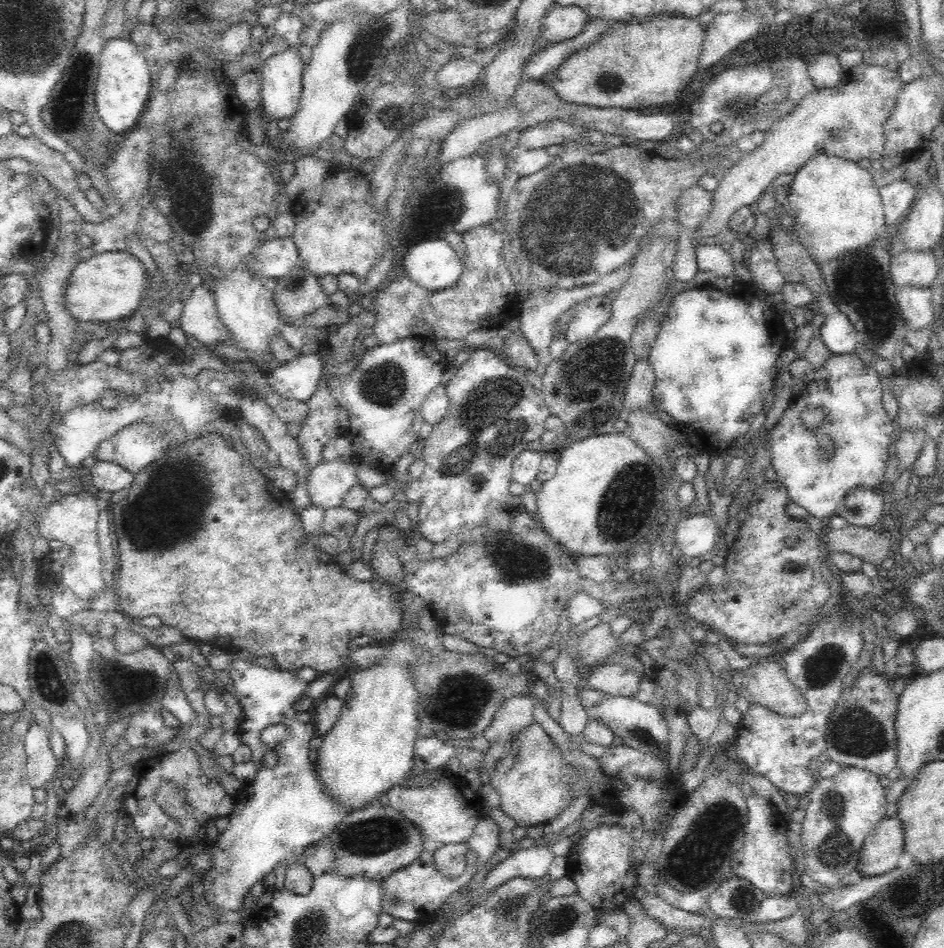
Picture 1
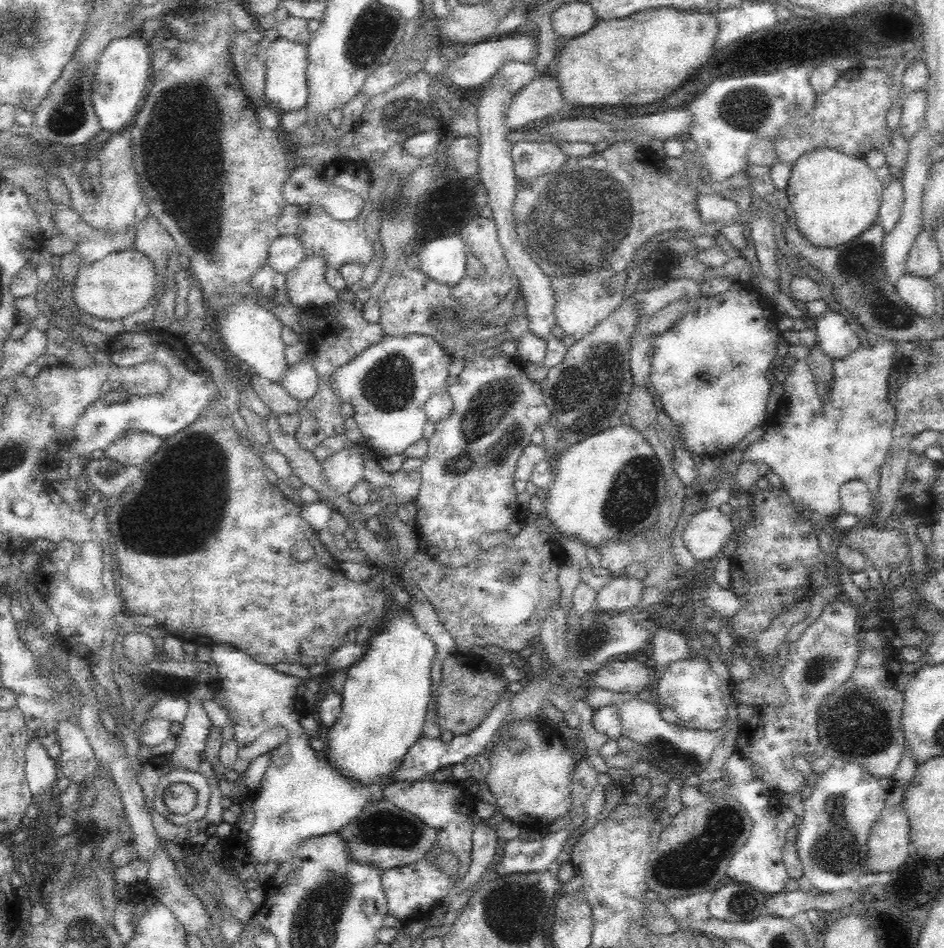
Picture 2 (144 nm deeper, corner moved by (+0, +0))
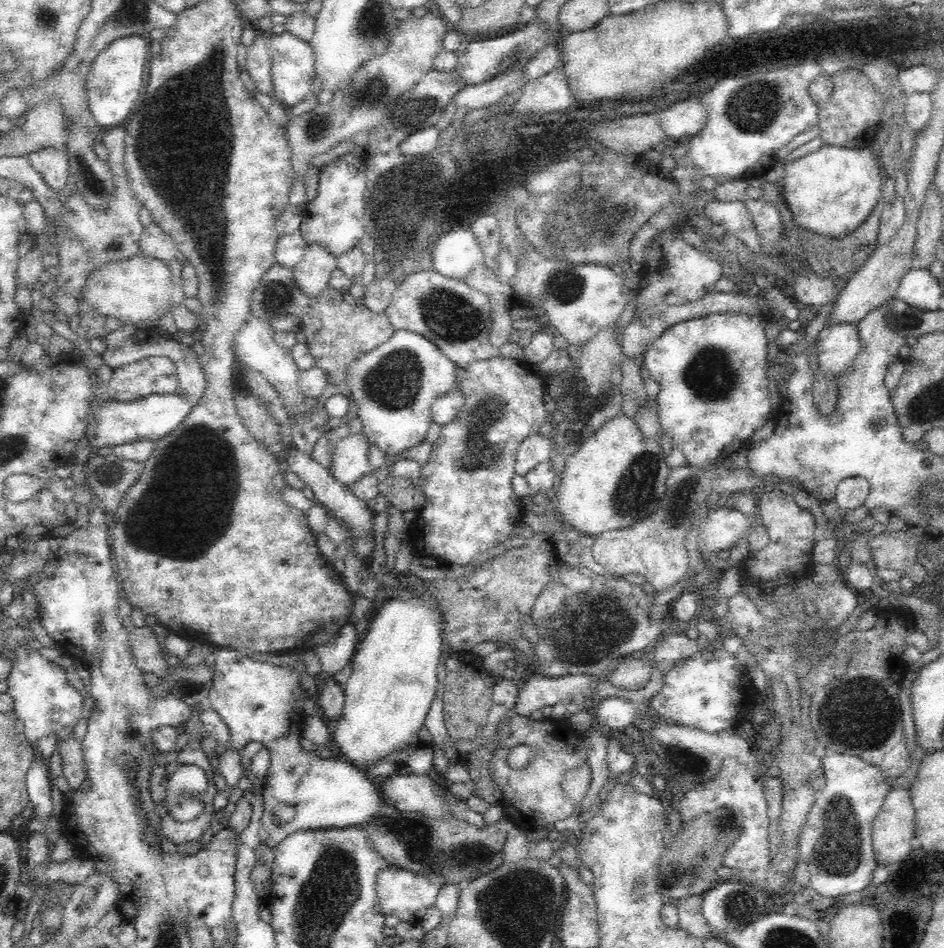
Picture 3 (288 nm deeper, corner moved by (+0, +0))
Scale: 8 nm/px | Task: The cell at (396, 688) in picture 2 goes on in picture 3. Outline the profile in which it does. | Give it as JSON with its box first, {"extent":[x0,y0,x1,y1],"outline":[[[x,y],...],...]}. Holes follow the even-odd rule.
{"extent":[318,594,446,770],"outline":[[[420,594],[414,600],[394,598],[384,608],[380,608],[372,624],[368,626],[368,634],[364,636],[352,658],[352,674],[346,686],[340,686],[330,678],[324,682],[318,696],[320,710],[324,712],[322,718],[326,722],[336,722],[332,728],[334,742],[354,768],[360,766],[362,770],[368,770],[368,766],[384,760],[388,754],[402,752],[406,746],[410,746],[416,734],[420,736],[430,704],[436,698],[436,668],[444,644],[446,640],[440,628],[440,612],[430,606],[426,594]]]}

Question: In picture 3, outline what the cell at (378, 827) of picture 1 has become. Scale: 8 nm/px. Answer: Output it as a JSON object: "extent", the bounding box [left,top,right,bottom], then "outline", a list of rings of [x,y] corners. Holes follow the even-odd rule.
{"extent":[360,806,514,886],"outline":[[[382,806],[382,810],[378,814],[374,814],[374,818],[370,818],[366,824],[360,826],[368,836],[368,842],[372,844],[372,848],[390,864],[396,868],[404,868],[412,874],[446,874],[450,876],[450,872],[446,870],[454,870],[456,868],[456,880],[446,880],[446,884],[456,884],[460,886],[460,880],[472,880],[478,878],[482,874],[488,874],[492,870],[496,870],[498,866],[502,866],[502,850],[508,838],[510,828],[514,828],[514,822],[508,820],[506,816],[502,820],[498,820],[496,824],[486,824],[482,828],[466,824],[462,820],[456,820],[456,816],[450,818],[428,818],[416,812],[398,812],[394,806]]]}

